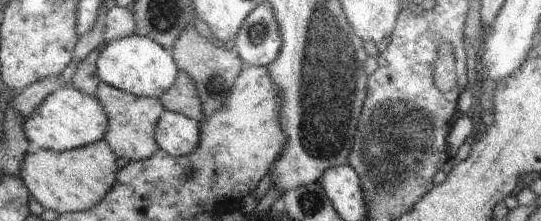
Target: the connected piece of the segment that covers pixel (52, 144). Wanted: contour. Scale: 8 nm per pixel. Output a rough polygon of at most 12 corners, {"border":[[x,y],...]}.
{"border":[[73,82],[25,122],[32,149],[59,153],[105,140],[103,100]]}

